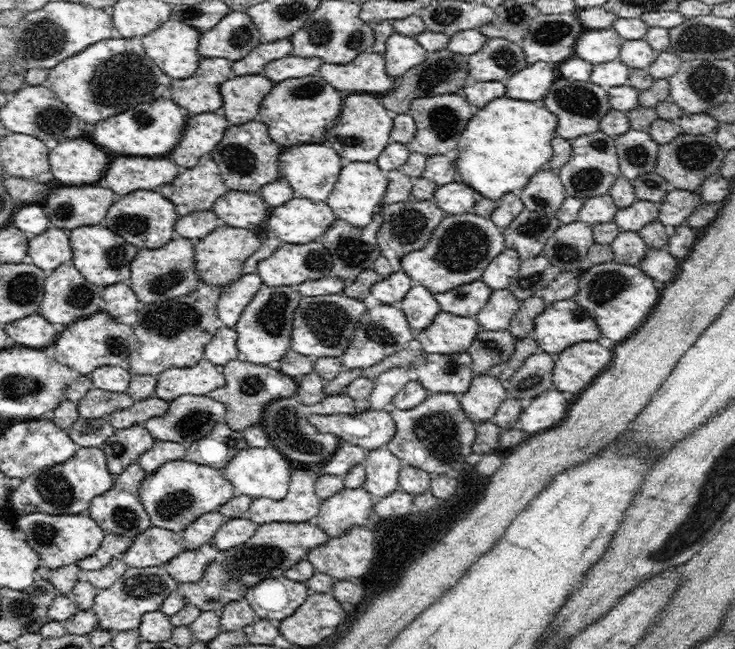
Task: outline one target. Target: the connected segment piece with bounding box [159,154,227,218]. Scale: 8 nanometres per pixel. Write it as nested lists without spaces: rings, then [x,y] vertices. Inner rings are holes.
[[[211,154],[202,155],[194,168],[179,172],[178,176],[160,190],[173,202],[178,218],[198,210],[210,210],[227,186],[221,177],[217,162]]]

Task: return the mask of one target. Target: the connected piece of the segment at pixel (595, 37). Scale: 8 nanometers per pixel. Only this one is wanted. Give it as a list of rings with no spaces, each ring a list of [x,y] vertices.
[[[613,27],[585,30],[579,37],[574,56],[592,64],[618,59],[624,43]]]

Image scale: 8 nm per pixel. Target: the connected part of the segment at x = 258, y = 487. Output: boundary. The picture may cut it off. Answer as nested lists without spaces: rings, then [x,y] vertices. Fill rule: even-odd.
[[[273,444],[265,447],[246,447],[240,450],[224,469],[224,476],[234,486],[234,497],[246,495],[257,498],[282,500],[288,493],[292,476],[291,462]]]

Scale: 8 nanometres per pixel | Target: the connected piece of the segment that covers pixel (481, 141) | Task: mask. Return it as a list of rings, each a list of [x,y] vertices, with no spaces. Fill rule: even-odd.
[[[504,95],[491,100],[468,122],[459,138],[459,154],[454,163],[463,181],[470,184],[478,196],[501,199],[507,192],[523,189],[542,166],[548,166],[553,153],[550,142],[558,124],[556,116],[536,102]]]

